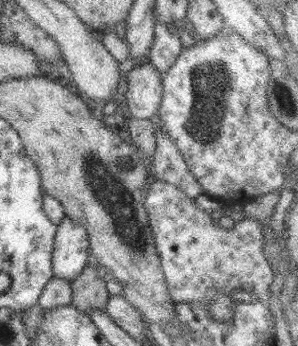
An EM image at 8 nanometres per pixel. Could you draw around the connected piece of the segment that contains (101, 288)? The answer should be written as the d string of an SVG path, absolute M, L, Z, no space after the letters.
M88 265L77 279L70 282L73 289L71 304L85 315L89 315L90 311L102 311L107 314L105 306L110 298L106 290L107 278L102 279L97 275L96 270Z

